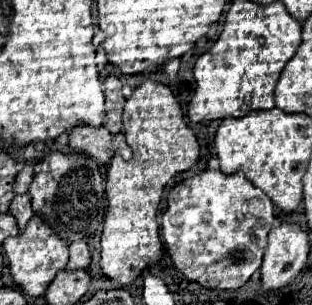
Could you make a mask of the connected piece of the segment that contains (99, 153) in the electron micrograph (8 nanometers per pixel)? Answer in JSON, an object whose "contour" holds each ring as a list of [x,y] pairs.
{"contour":[[[75,127],[75,131],[69,133],[69,147],[97,159],[101,165],[107,165],[115,155],[121,155],[125,161],[133,159],[125,135],[111,135],[105,127]]]}

